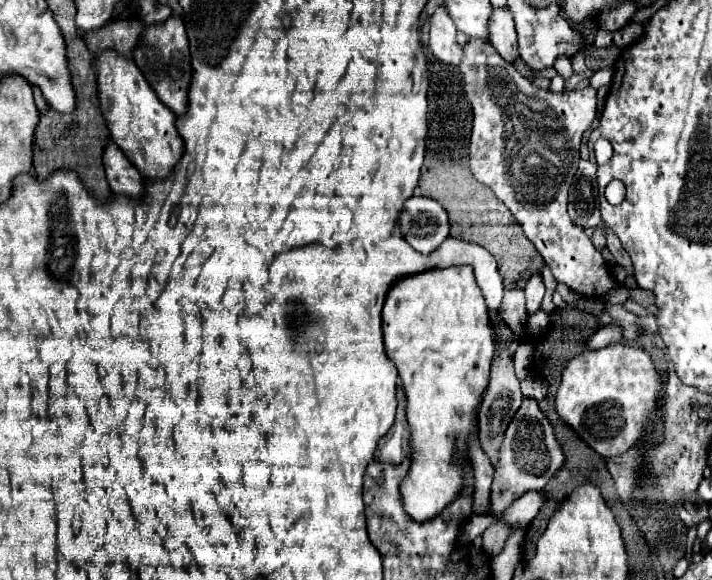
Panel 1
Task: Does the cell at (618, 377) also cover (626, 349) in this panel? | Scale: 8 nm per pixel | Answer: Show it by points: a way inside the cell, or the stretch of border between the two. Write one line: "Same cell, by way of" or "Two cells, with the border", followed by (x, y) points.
Same cell, by way of (610, 374)

